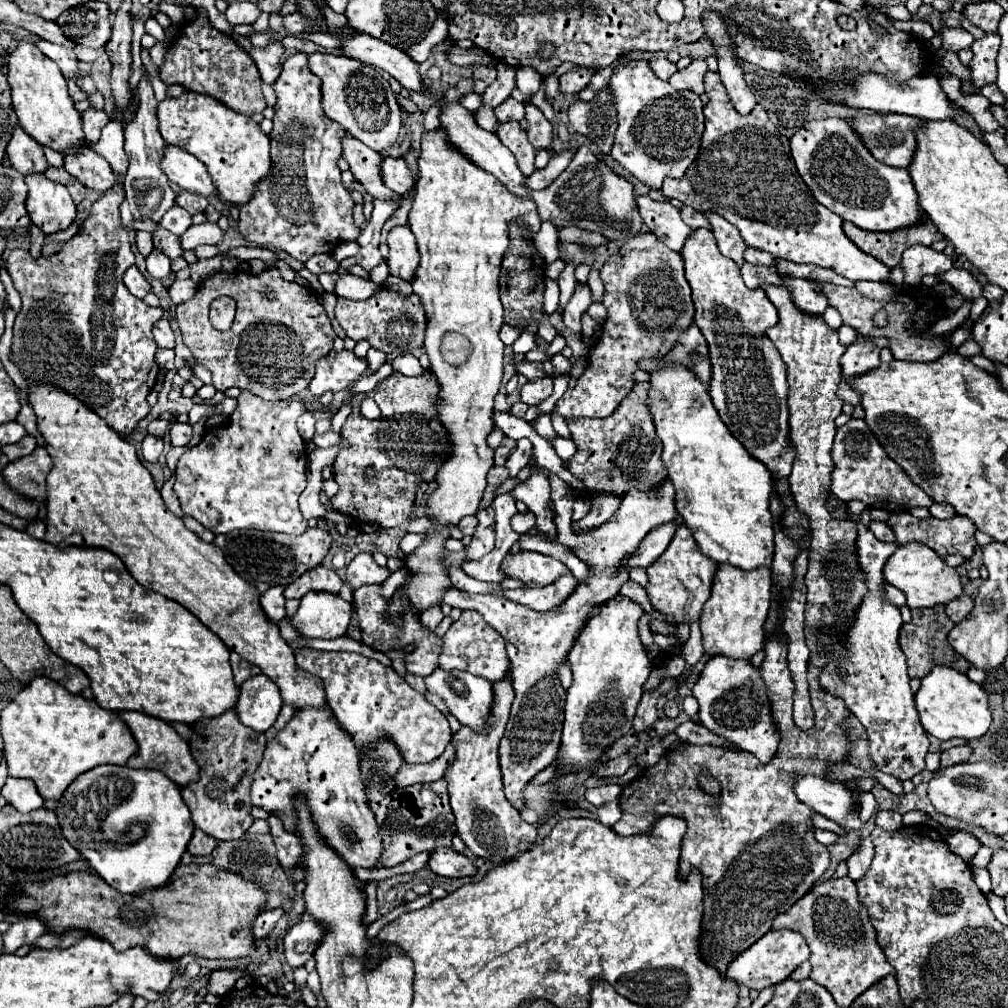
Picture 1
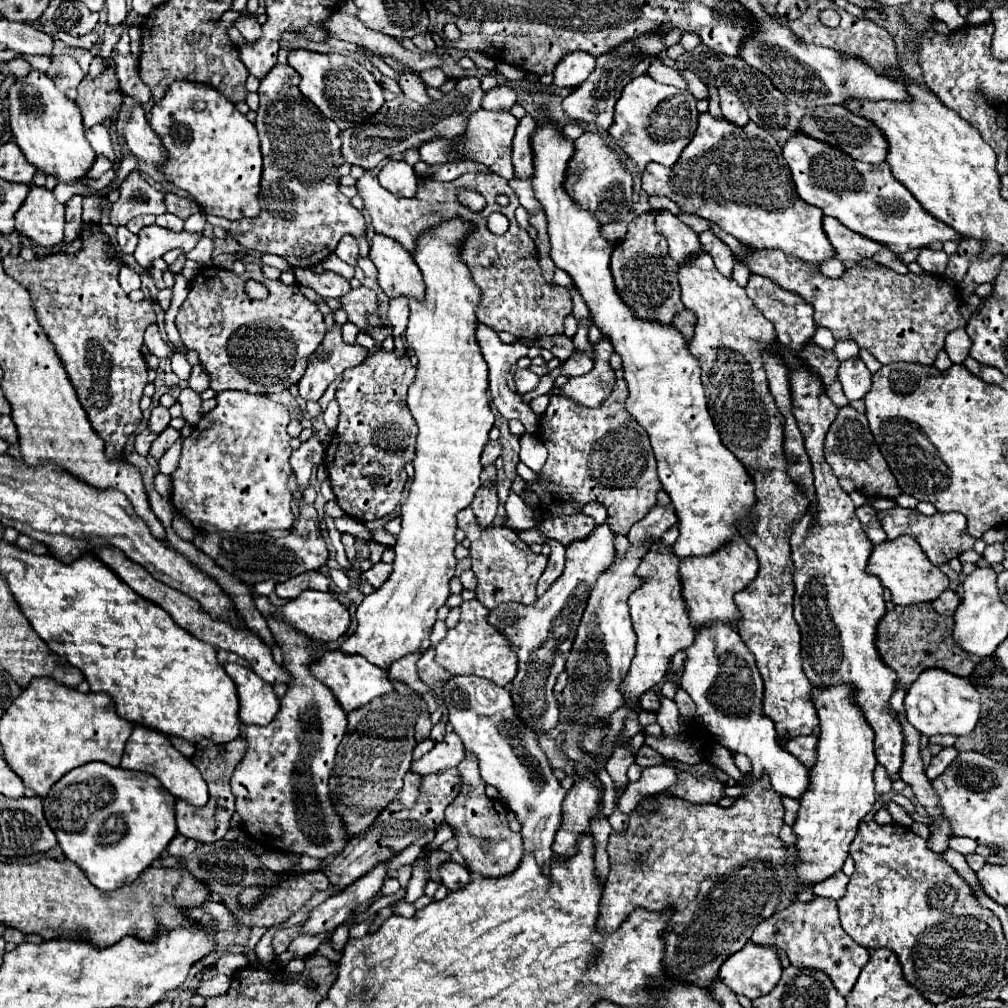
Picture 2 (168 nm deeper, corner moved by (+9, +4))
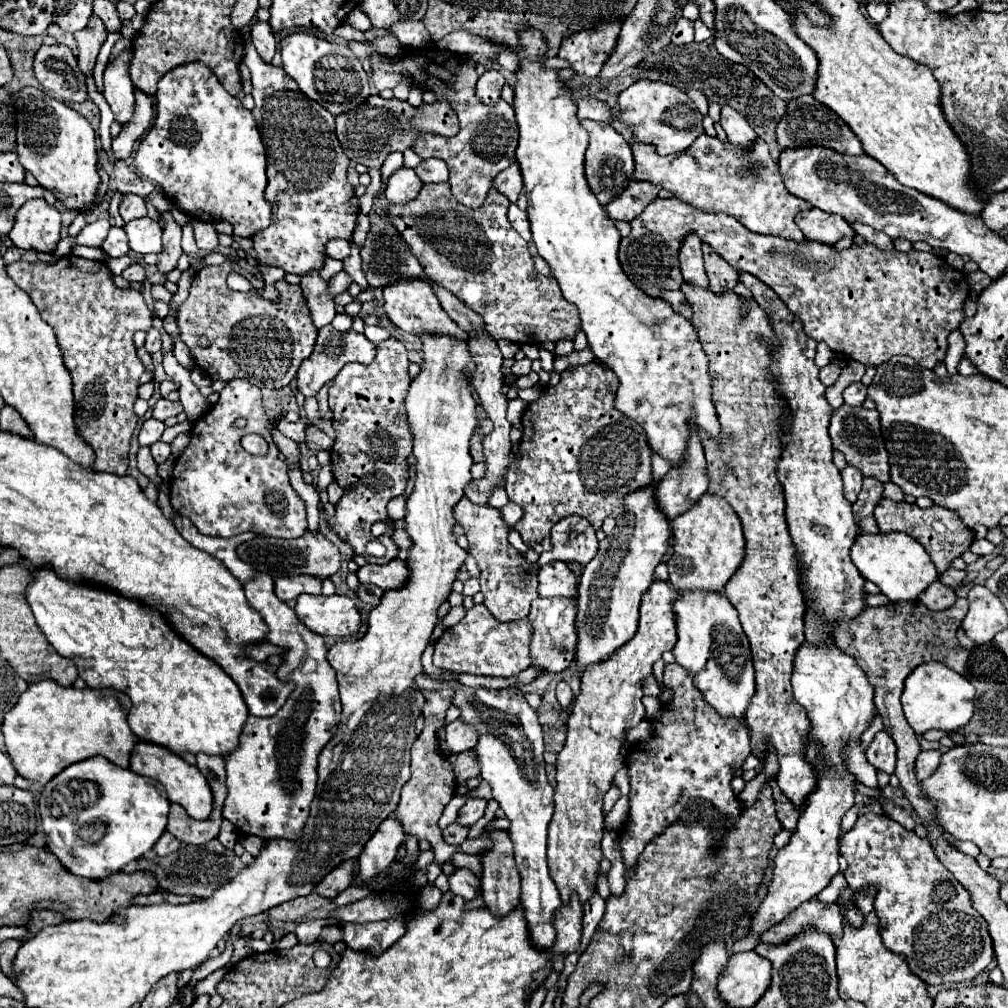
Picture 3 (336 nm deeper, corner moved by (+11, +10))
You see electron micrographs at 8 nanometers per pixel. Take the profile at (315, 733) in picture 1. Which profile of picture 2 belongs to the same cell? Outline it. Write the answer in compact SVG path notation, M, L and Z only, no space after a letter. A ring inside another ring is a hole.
M276 615L266 617L266 621L274 635L274 641L282 647L284 669L292 675L292 681L288 683L288 691L282 697L280 711L276 713L270 725L266 727L242 725L242 737L246 739L246 753L230 779L232 793L236 797L236 813L242 819L242 825L240 825L242 831L246 831L252 839L260 843L264 843L264 835L266 835L268 845L272 849L284 849L296 855L330 859L330 857L336 857L348 843L340 817L336 815L328 799L328 791L330 791L328 779L330 779L330 771L336 759L336 749L346 731L346 713L336 703L334 693L310 673L310 665L318 661L312 639L306 633L298 631L296 627L290 627L290 623L286 623L284 619Z

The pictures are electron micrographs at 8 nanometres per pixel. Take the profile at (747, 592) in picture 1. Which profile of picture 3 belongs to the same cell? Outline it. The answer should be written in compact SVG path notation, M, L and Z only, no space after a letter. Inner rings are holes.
M704 495L692 509L672 521L676 537L674 553L668 559L670 583L678 591L714 591L722 593L728 579L744 561L744 533L742 523L730 505L714 495Z

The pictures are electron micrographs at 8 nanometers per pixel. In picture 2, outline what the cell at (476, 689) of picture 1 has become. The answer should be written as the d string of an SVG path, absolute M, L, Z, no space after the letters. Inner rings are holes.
M474 675L452 677L444 685L444 701L450 711L450 725L464 741L480 765L486 785L498 789L498 801L504 803L522 823L524 851L532 853L536 863L548 875L552 861L552 841L560 829L560 805L566 791L552 773L546 753L538 743L538 735L518 721L510 691Z

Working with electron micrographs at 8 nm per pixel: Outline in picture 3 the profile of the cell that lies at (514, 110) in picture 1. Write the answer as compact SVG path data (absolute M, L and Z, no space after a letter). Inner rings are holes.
M490 69L490 71L486 71L478 79L478 83L476 83L476 97L480 101L484 101L486 105L494 105L494 103L500 101L500 93L502 93L504 85L506 85L504 77L498 71Z

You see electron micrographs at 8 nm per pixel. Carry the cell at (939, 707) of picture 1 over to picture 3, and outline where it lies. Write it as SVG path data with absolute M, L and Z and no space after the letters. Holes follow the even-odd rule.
M932 661L920 665L920 669L914 669L906 679L904 693L902 693L902 707L910 727L916 733L926 733L930 729L942 729L950 733L964 727L972 719L974 695L976 689L964 675L956 675L946 665Z

